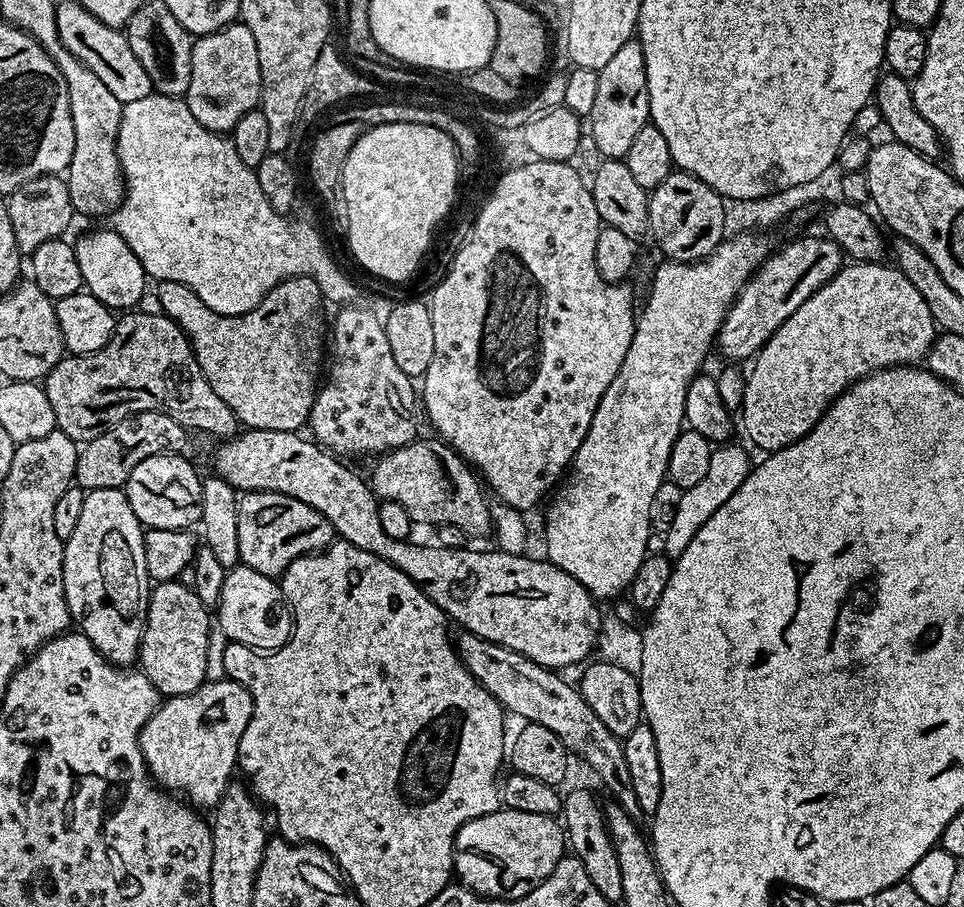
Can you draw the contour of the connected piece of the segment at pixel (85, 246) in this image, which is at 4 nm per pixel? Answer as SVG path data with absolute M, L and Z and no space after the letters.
M106 228L84 235L78 242L75 241L74 250L85 289L92 296L113 310L130 310L139 305L148 288L148 277L137 255L115 229Z

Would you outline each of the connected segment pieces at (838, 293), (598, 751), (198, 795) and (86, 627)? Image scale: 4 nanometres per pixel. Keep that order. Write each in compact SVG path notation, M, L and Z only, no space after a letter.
M848 262L841 267L838 274L834 274L834 278L830 278L830 282L826 282L826 286L819 288L810 298L806 298L804 307L794 310L794 314L790 314L790 318L786 318L786 322L782 322L782 326L776 333L764 343L764 347L756 353L751 361L750 367L756 372L748 372L744 381L744 395L746 401L742 406L742 413L748 421L744 424L744 430L754 443L759 444L763 450L777 448L785 448L794 442L798 442L809 432L814 430L814 426L824 416L824 411L835 402L840 395L847 390L849 384L863 380L872 372L880 372L884 368L895 368L897 366L912 366L917 362L923 361L927 357L928 349L931 348L933 340L938 335L938 327L934 318L930 314L930 310L925 308L923 298L918 294L918 289L910 282L910 279L899 271L895 266L889 266L884 262Z
M461 631L459 635L460 637L455 637L454 647L457 654L460 655L460 661L466 666L466 670L470 670L473 678L511 715L513 712L514 715L521 716L521 721L546 726L546 730L558 734L562 746L568 749L575 759L577 756L578 759L585 760L592 767L593 774L608 787L615 803L621 804L626 810L626 814L630 814L633 818L639 817L641 811L638 806L638 798L634 798L634 786L630 786L630 769L626 767L626 754L621 737L610 734L610 730L606 730L606 725L600 721L598 714L594 714L594 710L590 710L590 706L586 706L586 698L582 698L579 687L572 685L571 688L560 677L563 675L559 671L544 668L538 662L534 662L506 646L495 644L486 638L478 638L478 634L473 632Z
M208 680L190 694L167 697L140 731L140 749L153 781L169 793L179 794L197 809L214 809L234 780L232 771L235 773L238 768L238 746L251 717L252 695L237 680Z
M107 488L85 491L78 526L74 526L74 534L64 541L64 593L72 624L83 636L90 638L105 661L113 666L128 666L137 659L148 617L150 581L146 570L144 533L145 529L130 506L127 491L124 488Z

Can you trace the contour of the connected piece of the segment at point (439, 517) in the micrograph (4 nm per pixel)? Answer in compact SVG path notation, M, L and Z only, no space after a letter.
M417 438L412 443L396 448L393 452L385 452L379 457L380 460L372 468L370 483L372 491L381 501L389 500L398 502L403 506L406 514L417 524L436 524L435 526L458 526L458 530L464 532L465 537L484 536L493 531L492 504L484 497L485 485L481 477L470 467L468 461L461 458L449 444L445 444L439 438L423 440Z

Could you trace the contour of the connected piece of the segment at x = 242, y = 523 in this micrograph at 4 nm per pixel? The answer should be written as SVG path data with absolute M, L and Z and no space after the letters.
M246 492L239 497L238 550L239 563L258 570L258 574L279 577L299 556L323 552L334 539L330 522L318 510L277 492Z

